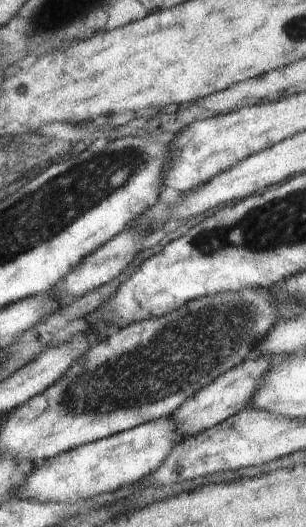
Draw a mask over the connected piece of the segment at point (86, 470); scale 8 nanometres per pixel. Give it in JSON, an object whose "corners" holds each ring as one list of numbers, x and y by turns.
{"corners":[[170,418,148,422,110,437,99,439,64,451,55,457,42,459,33,466,24,485,16,489,16,498,35,502,76,503,92,499,102,493,126,489,144,477,152,475,170,455,176,443,186,439,179,425]]}

